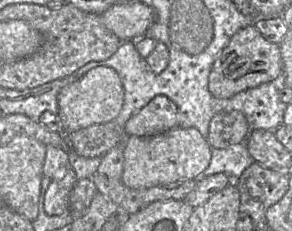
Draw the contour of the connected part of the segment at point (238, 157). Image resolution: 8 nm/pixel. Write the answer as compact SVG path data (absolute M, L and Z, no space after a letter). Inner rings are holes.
M246 141L225 149L211 147L211 153L210 163L203 176L225 173L236 180L255 162L248 152Z

